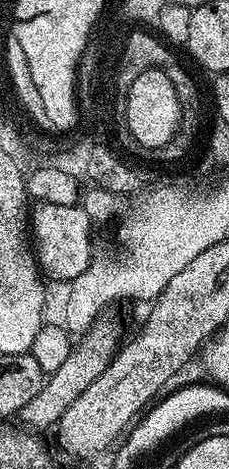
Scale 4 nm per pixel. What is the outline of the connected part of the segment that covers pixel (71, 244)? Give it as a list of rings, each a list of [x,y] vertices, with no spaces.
[[[36,203],[31,210],[31,242],[35,247],[38,267],[46,275],[68,284],[85,271],[95,257],[89,218],[80,205]]]

